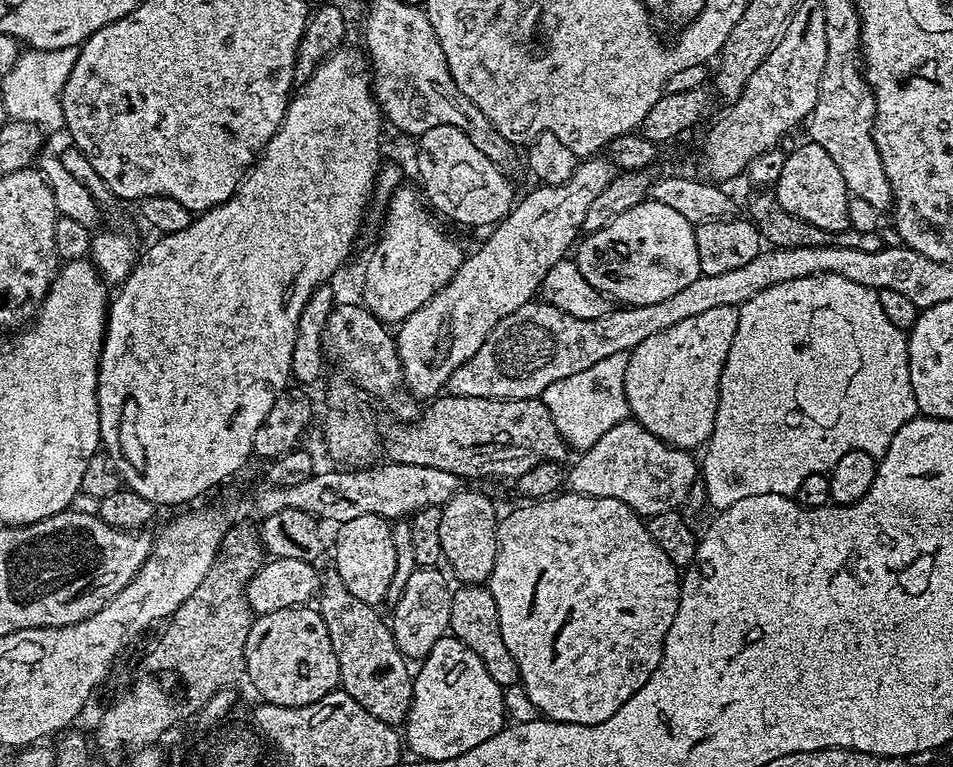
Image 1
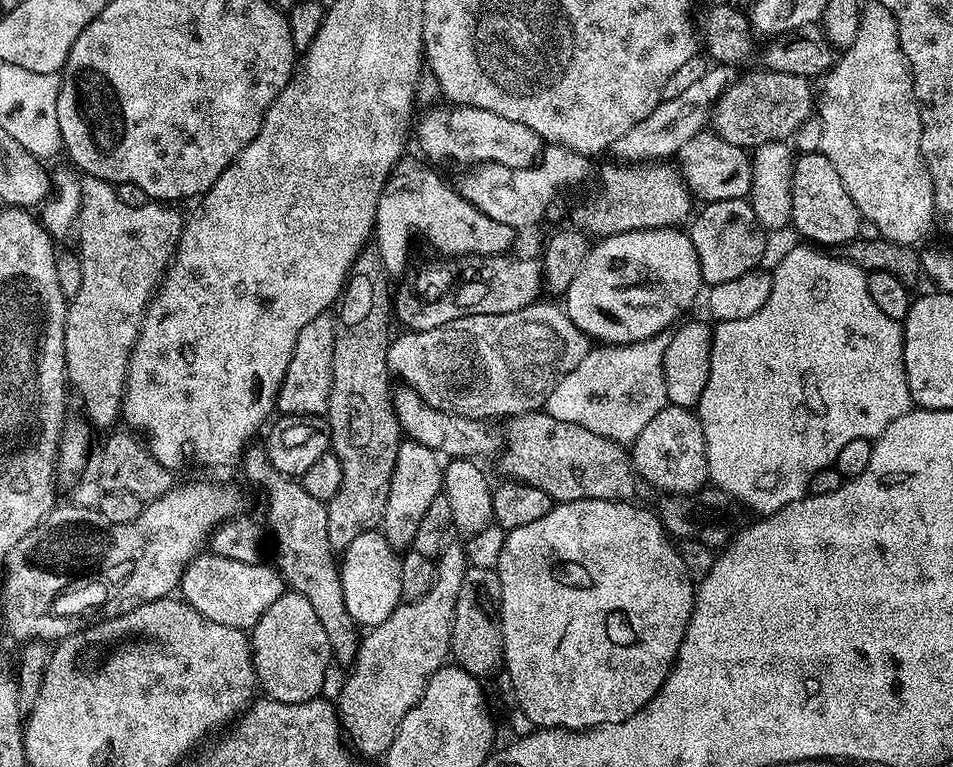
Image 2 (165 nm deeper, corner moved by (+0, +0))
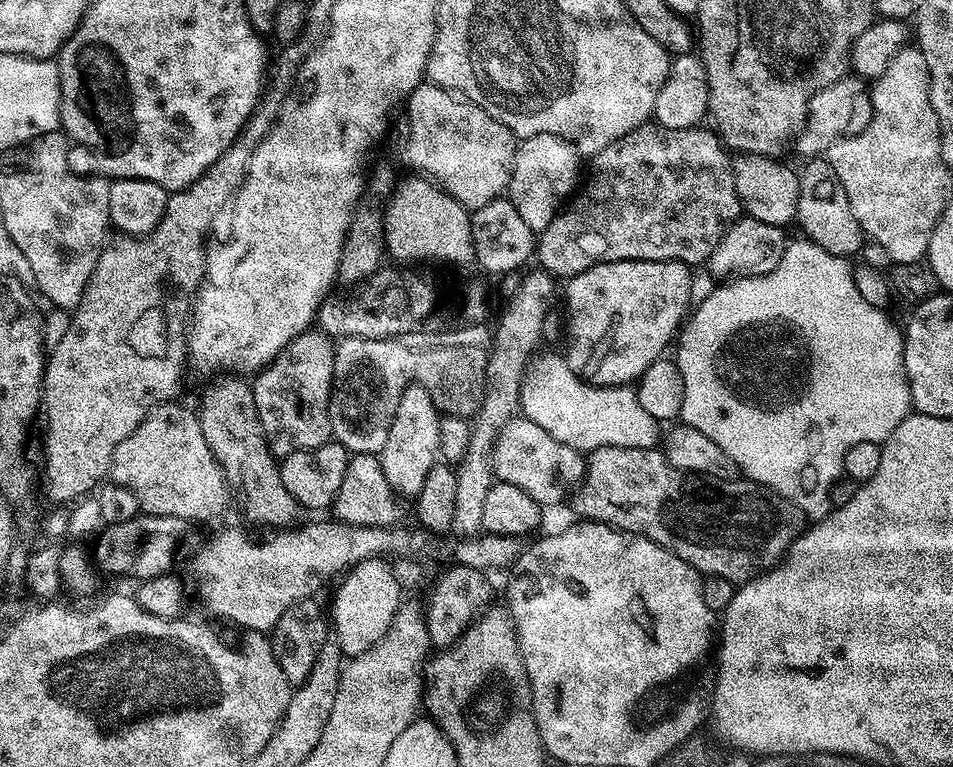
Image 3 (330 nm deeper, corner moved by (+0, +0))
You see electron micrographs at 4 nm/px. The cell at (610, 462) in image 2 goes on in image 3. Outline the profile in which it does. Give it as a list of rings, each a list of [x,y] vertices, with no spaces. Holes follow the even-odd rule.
[[[602,446],[601,448],[595,448],[594,451],[587,453],[586,456],[586,467],[584,470],[584,478],[580,481],[578,487],[575,489],[574,495],[571,497],[572,508],[577,512],[579,519],[581,521],[594,520],[598,524],[609,524],[611,528],[619,528],[622,532],[632,532],[635,536],[645,536],[647,540],[652,540],[656,544],[660,544],[666,550],[670,550],[678,558],[682,558],[687,562],[689,566],[696,569],[697,572],[703,574],[704,576],[721,576],[727,580],[731,580],[733,584],[739,586],[752,579],[753,576],[759,576],[762,572],[767,572],[770,568],[775,568],[777,564],[783,561],[784,557],[788,555],[789,548],[796,540],[796,537],[800,535],[802,529],[805,527],[806,520],[805,517],[788,501],[786,498],[782,498],[777,492],[772,492],[769,488],[763,488],[761,484],[755,484],[752,480],[747,478],[737,478],[734,480],[713,480],[711,478],[705,479],[705,477],[699,474],[689,475],[687,478],[685,473],[681,472],[680,469],[675,468],[667,458],[664,457],[663,451],[659,447],[654,448],[623,448],[622,446]]]

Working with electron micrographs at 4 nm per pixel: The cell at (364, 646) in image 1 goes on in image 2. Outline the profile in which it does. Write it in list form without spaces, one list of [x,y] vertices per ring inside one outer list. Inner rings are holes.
[[[263,447],[251,448],[242,456],[244,476],[254,487],[268,491],[268,528],[272,531],[273,542],[276,543],[275,567],[284,577],[285,585],[291,591],[302,594],[306,602],[314,606],[314,614],[318,614],[318,622],[322,622],[326,630],[335,663],[351,665],[358,647],[358,625],[352,621],[346,610],[338,560],[328,545],[328,505],[318,498],[310,498],[310,494],[306,494],[303,486],[293,477],[284,476],[274,470]]]

